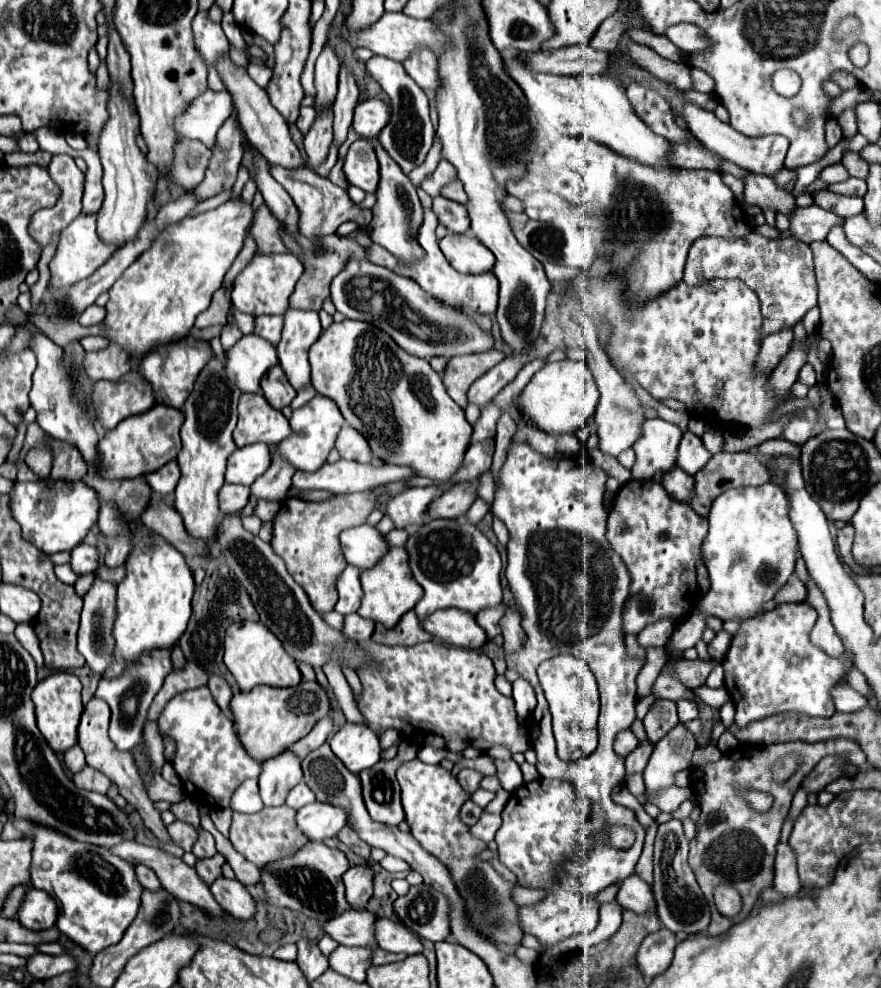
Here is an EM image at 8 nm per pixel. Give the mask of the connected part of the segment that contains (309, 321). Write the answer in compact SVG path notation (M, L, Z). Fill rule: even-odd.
M287 307L283 313L283 333L277 345L279 363L295 391L311 387L311 367L307 351L321 335L321 323L317 311Z

